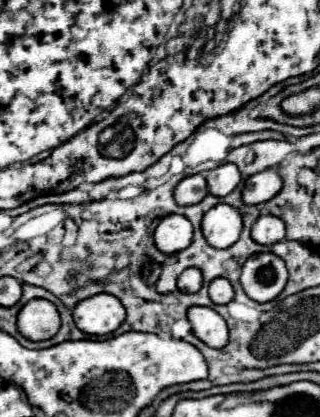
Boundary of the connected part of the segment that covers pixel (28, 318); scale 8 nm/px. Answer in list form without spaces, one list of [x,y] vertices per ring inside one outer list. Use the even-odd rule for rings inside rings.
[[[30,300],[18,312],[18,330],[28,340],[48,340],[60,328],[60,316],[52,302]]]

